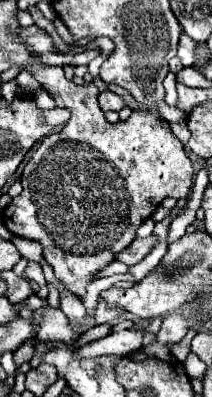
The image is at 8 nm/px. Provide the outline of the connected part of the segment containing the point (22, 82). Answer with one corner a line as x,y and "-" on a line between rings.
21,72
21,74
17,76
17,82
19,82
19,86
21,86
23,90
27,90
27,92
33,92
33,90
39,90
39,88
41,88
41,84
33,78
31,72

